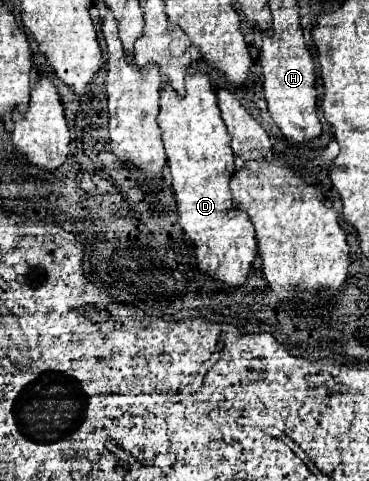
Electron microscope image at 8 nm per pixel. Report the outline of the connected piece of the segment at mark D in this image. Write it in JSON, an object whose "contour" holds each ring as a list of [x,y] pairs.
{"contour":[[[188,67],[184,97],[164,83],[160,89],[158,125],[170,163],[180,225],[196,245],[198,269],[230,287],[244,285],[254,263],[256,237],[248,213],[240,209],[230,195],[228,181],[234,171],[234,153],[230,149],[230,135],[224,127],[224,119],[220,117],[216,93],[204,71]]]}

